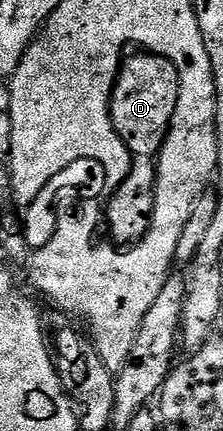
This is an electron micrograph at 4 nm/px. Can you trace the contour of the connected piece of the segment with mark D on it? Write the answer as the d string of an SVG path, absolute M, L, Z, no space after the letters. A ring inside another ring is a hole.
M137 52L123 61L121 72L112 96L112 124L136 157L123 183L110 195L105 210L105 220L111 230L112 241L119 246L132 246L149 232L150 218L154 212L154 190L157 182L156 157L172 124L175 106L178 104L178 72L171 61L153 53Z

